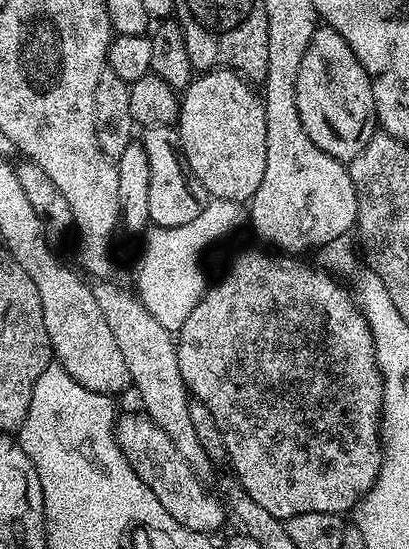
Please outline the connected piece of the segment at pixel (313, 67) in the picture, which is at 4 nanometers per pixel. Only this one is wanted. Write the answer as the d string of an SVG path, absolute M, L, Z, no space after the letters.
M325 25L315 27L312 33L312 41L308 41L308 49L304 49L304 58L300 61L300 73L296 73L296 109L300 113L300 125L304 125L304 133L312 137L312 141L324 153L328 153L333 159L349 161L368 145L368 141L376 133L376 124L378 114L376 105L372 97L372 85L370 84L370 75L356 61L356 53L336 33L336 29Z

